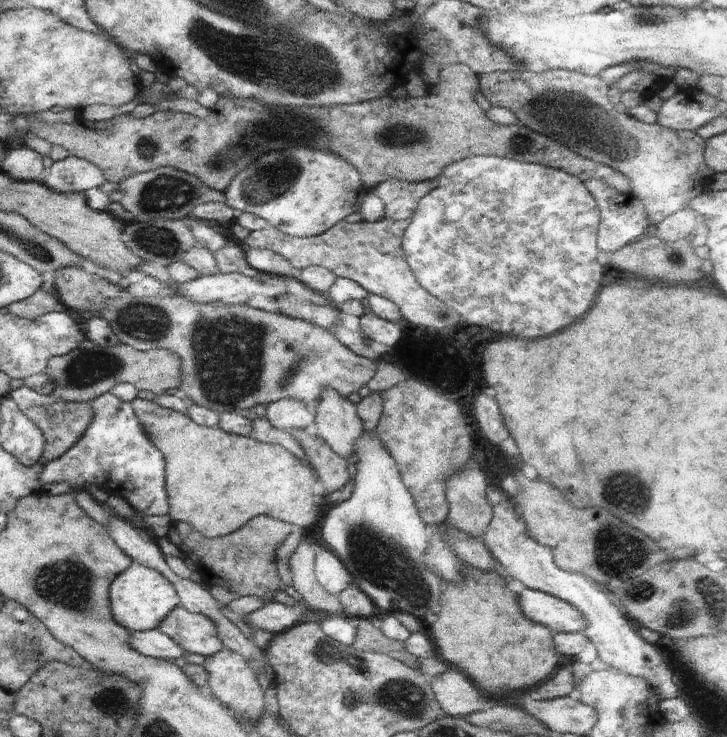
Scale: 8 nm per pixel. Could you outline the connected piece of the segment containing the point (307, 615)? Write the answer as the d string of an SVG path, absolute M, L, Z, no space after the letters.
M276 601L262 605L258 610L244 616L244 621L252 629L266 631L273 636L292 629L306 620L320 620L318 611L312 611L304 602L297 606L286 606Z

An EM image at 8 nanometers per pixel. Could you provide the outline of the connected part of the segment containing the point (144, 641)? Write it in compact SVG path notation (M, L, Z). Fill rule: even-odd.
M157 628L147 631L130 631L129 643L140 654L165 661L171 661L186 654L179 644Z

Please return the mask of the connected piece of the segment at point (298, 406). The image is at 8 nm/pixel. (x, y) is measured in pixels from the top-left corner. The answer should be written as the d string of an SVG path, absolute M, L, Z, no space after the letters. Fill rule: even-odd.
M282 399L267 404L264 418L282 430L305 429L315 422L315 412L302 401Z

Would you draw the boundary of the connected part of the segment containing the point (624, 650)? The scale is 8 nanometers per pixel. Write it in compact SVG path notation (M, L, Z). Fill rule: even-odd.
M492 480L486 489L488 502L492 507L492 518L481 534L480 540L489 548L491 555L498 564L516 580L526 584L532 590L540 590L546 594L554 594L556 598L572 602L576 606L586 622L588 628L584 634L590 638L590 642L597 650L597 661L603 668L612 668L616 671L644 677L665 699L676 696L676 684L672 680L672 674L668 666L664 664L660 652L656 654L656 648L650 646L650 636L642 636L642 632L636 634L632 624L626 620L626 616L610 602L610 598L596 588L596 584L584 576L571 573L556 566L553 559L553 550L546 545L536 542L527 531L527 524L521 517L521 512L515 502L506 494L496 480ZM649 639L649 644L646 641Z

